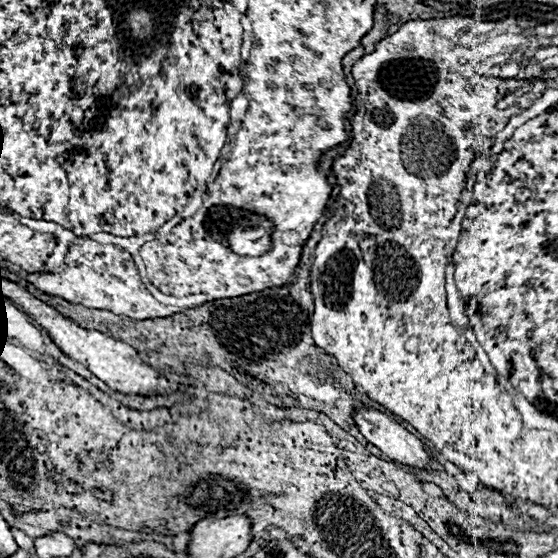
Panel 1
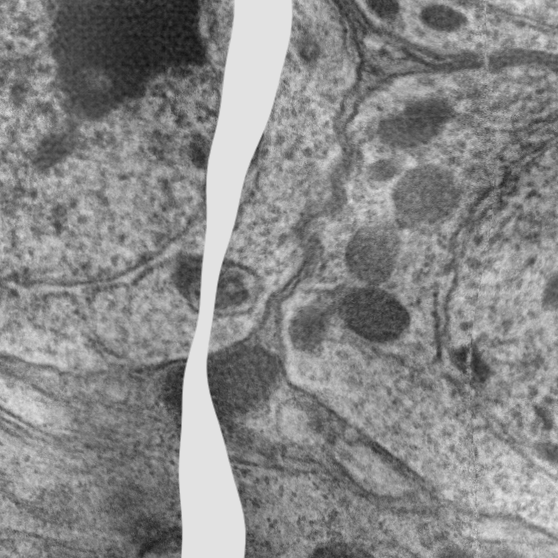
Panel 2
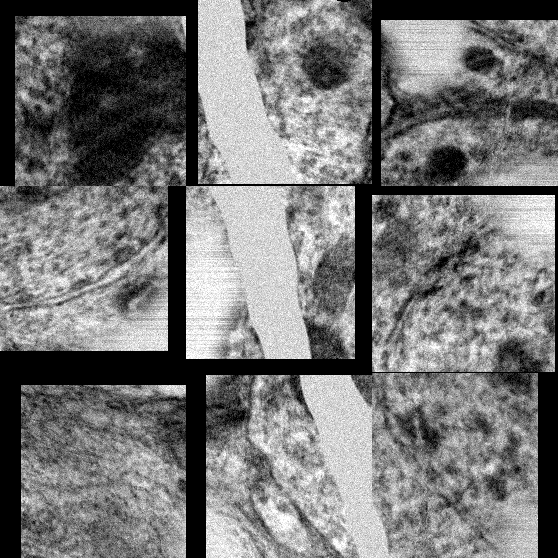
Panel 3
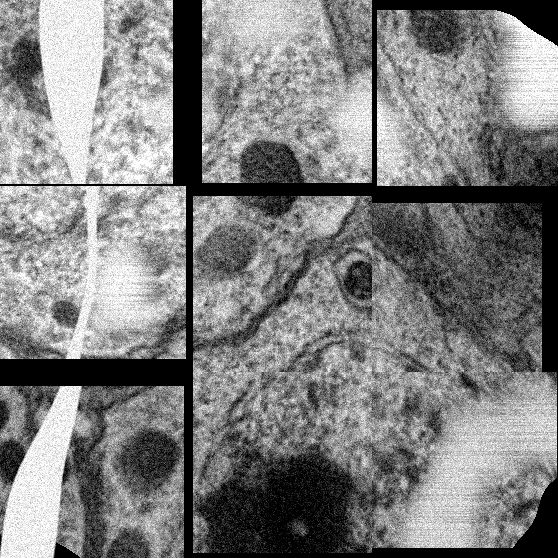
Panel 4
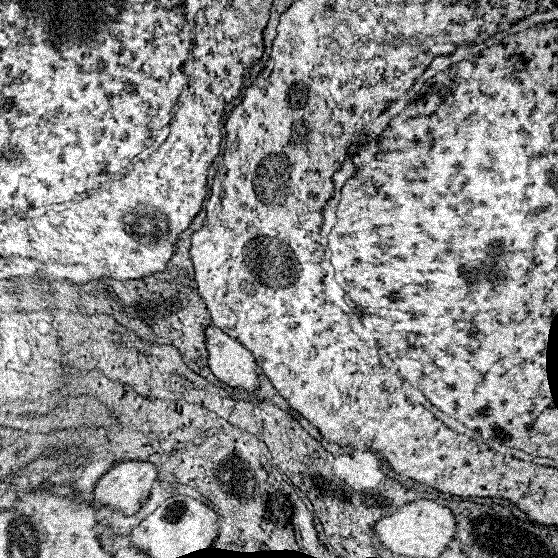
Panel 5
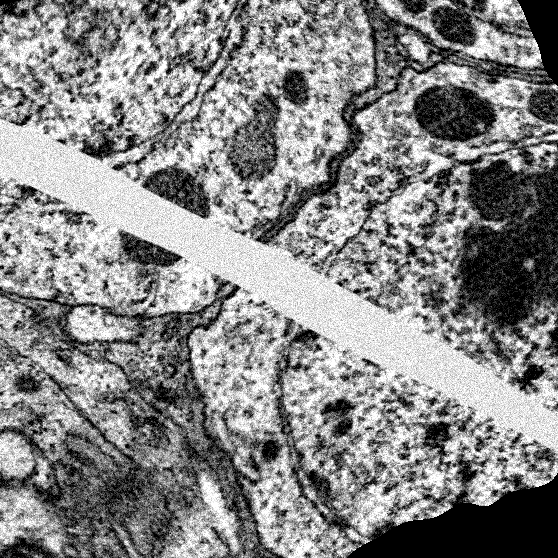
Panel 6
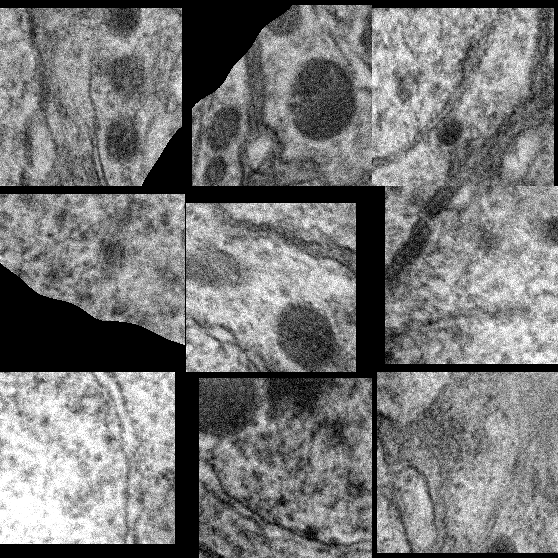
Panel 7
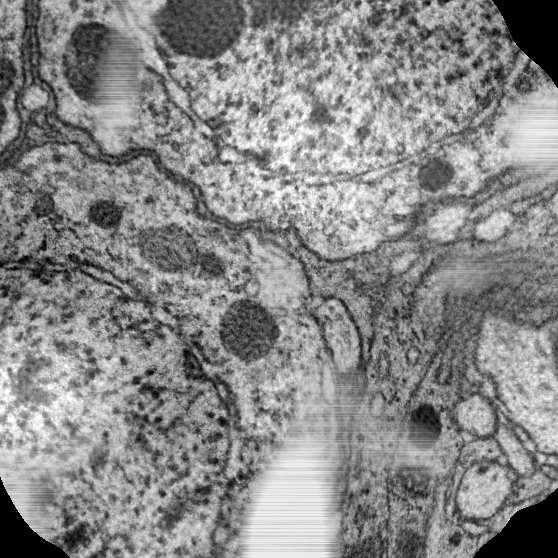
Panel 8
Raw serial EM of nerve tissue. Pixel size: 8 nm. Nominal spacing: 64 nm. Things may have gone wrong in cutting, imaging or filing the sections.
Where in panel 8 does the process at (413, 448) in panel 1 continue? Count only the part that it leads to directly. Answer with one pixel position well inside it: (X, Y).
(342, 340)

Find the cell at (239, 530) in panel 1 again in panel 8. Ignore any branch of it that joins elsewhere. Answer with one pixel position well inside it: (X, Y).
(474, 415)

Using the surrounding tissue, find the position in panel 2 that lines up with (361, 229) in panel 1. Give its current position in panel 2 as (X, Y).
(337, 285)

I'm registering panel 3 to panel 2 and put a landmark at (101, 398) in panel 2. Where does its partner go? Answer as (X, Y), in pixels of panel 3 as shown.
(78, 423)

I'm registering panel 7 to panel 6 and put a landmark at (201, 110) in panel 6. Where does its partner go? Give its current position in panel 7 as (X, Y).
(219, 326)

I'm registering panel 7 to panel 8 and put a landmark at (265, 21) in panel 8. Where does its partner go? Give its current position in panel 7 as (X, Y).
(284, 393)

